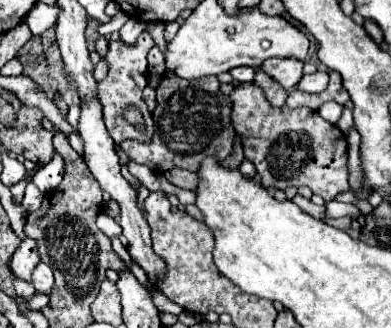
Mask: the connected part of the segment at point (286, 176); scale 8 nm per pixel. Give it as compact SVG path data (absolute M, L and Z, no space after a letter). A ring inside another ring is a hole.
M241 84L239 88L235 88L231 92L229 98L233 104L231 122L233 122L235 132L241 134L245 160L253 162L253 166L257 168L263 188L285 190L289 186L297 186L297 188L309 186L313 190L313 194L319 194L321 198L325 198L325 202L329 202L337 194L349 190L349 184L347 184L347 138L337 126L323 120L319 116L319 112L313 112L309 108L289 108L289 106L273 108L273 106L269 106L269 102L265 102L261 88L253 86L253 84Z

